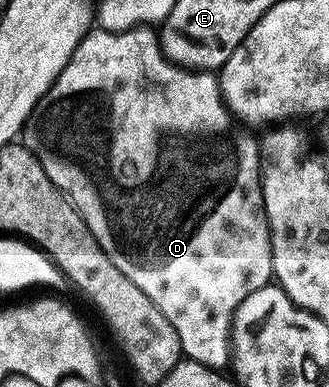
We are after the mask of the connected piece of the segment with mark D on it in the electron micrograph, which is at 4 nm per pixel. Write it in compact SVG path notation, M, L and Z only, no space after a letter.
M132 28L129 30L92 29L79 41L69 64L57 76L57 80L47 90L39 105L27 119L25 145L39 155L39 163L45 168L51 183L66 194L89 228L91 235L111 259L124 268L136 266L143 274L130 275L133 284L161 308L161 316L173 324L173 332L179 337L180 351L190 361L200 362L202 366L219 368L229 358L229 337L231 319L235 309L245 300L245 296L256 294L262 286L272 281L271 232L268 230L267 215L261 212L261 157L259 146L242 129L231 127L232 117L221 103L219 84L211 72L192 72L179 66L172 66L163 57L157 34L151 28Z

